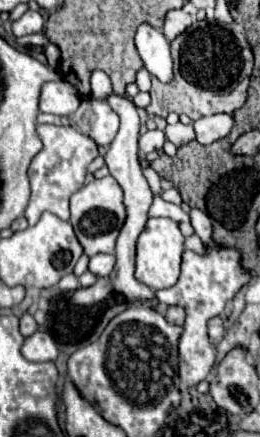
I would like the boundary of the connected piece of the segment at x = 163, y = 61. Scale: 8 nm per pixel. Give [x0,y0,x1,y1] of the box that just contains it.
[135,24,173,84]

